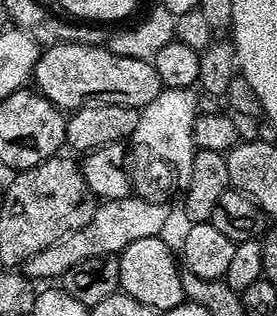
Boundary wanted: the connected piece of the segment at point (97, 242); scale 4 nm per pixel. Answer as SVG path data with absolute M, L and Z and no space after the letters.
M135 194L117 200L105 200L97 207L94 218L90 218L85 228L71 232L66 238L54 242L54 246L34 254L34 258L24 263L22 272L33 281L52 282L55 281L52 280L55 276L56 279L63 278L78 262L86 262L86 258L116 256L138 239L160 236L168 224L168 208L167 203L155 204L152 201L142 200Z

